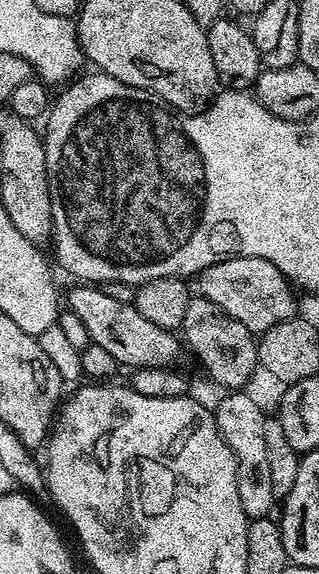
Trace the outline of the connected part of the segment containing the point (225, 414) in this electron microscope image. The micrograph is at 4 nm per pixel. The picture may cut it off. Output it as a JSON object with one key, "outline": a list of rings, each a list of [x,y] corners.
{"outline":[[[230,390],[219,402],[218,408],[213,409],[214,421],[218,427],[218,433],[228,442],[232,454],[238,463],[238,485],[240,486],[240,506],[244,506],[244,514],[250,520],[261,520],[271,515],[270,511],[275,511],[276,497],[272,486],[272,477],[268,471],[268,446],[264,443],[264,422],[267,420],[267,413],[262,413],[262,408],[249,396],[246,390]]]}

